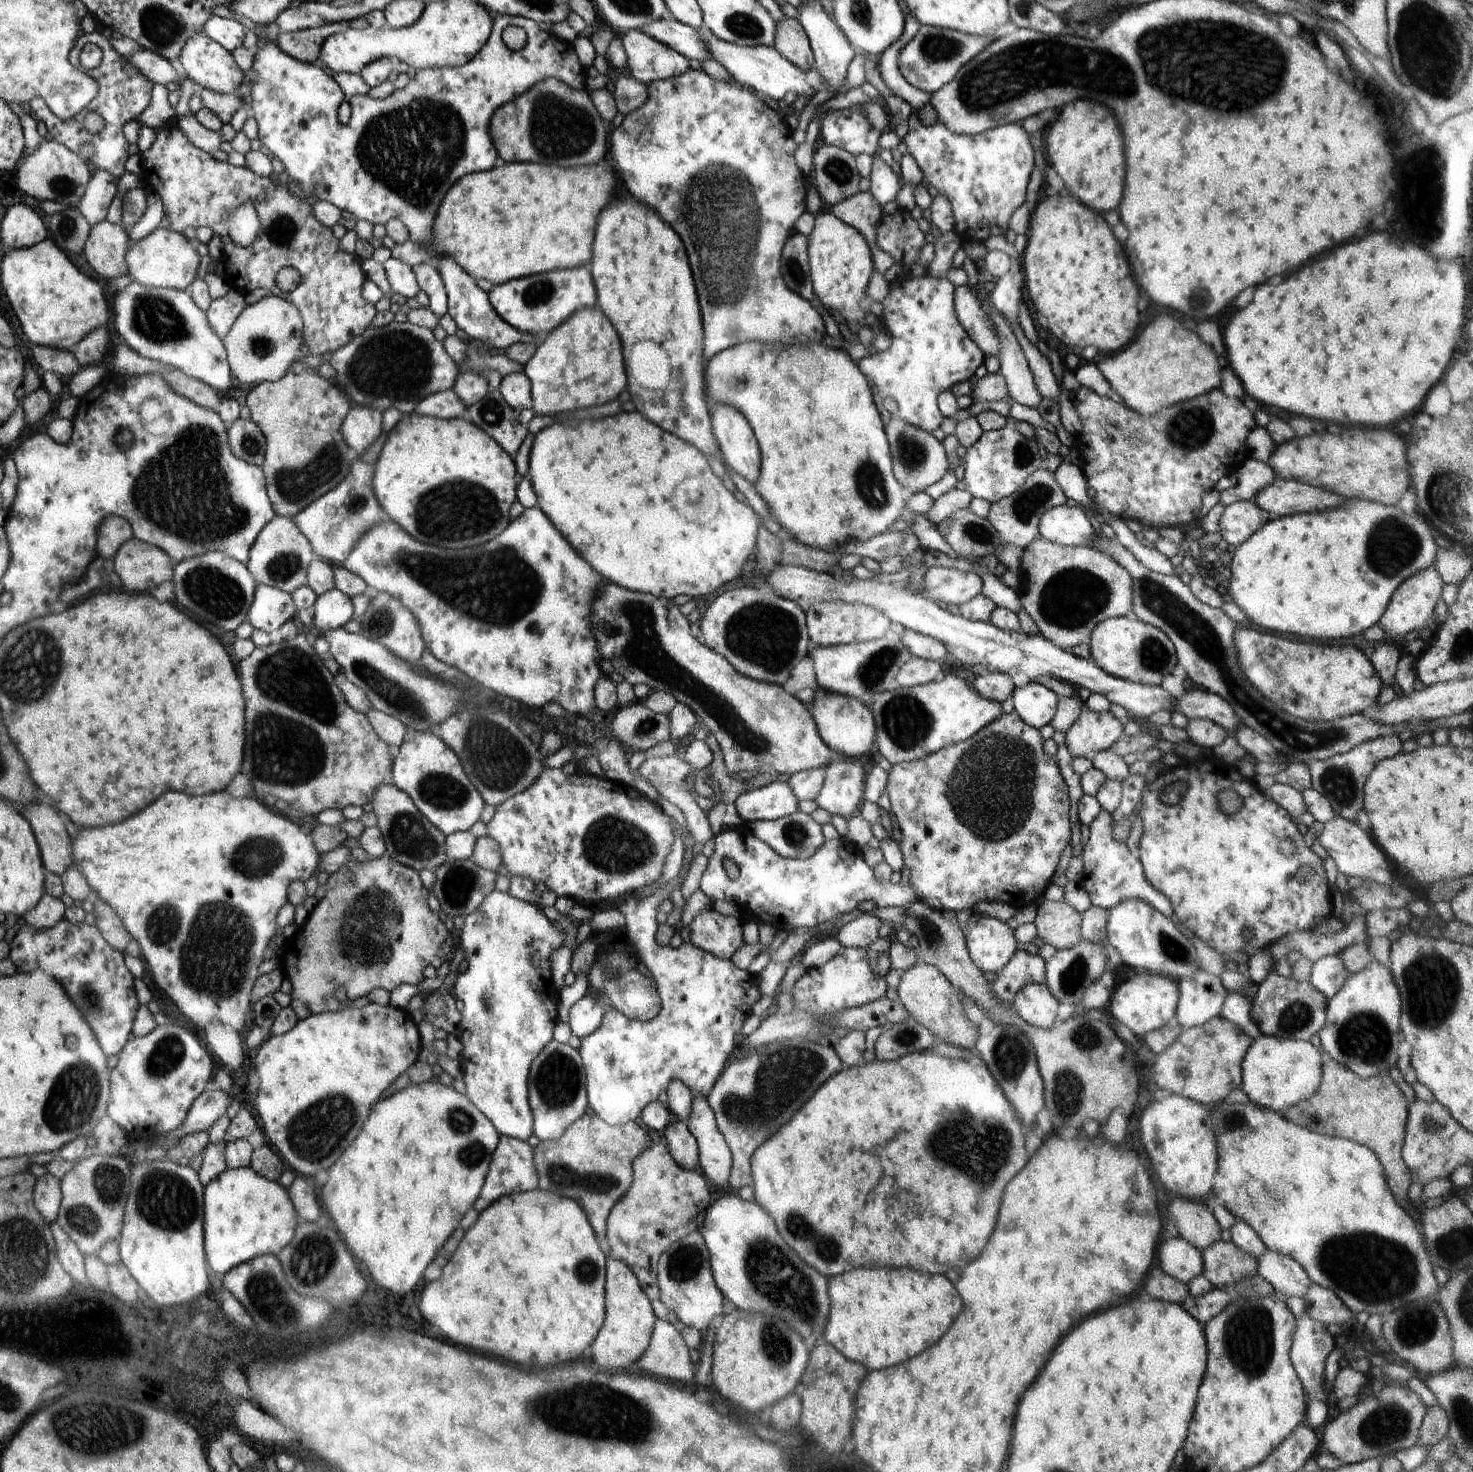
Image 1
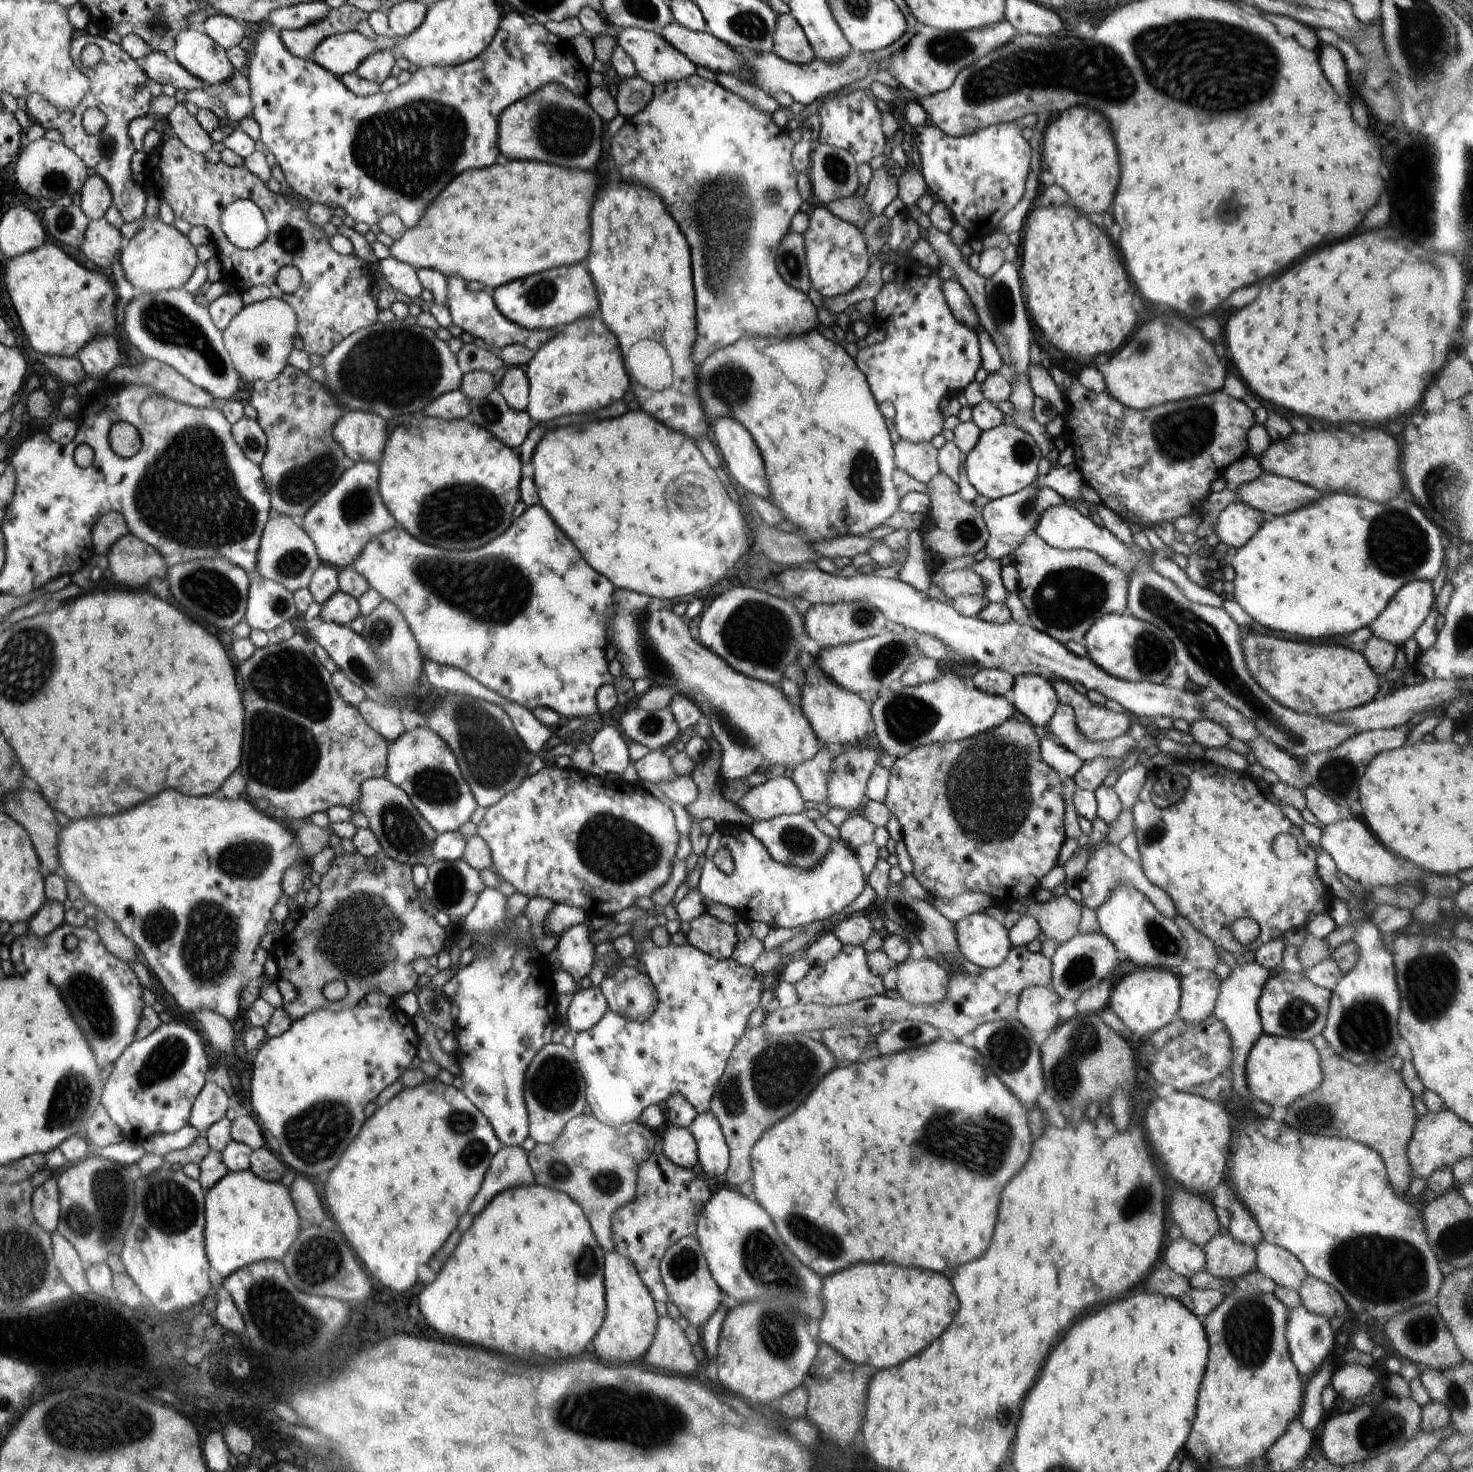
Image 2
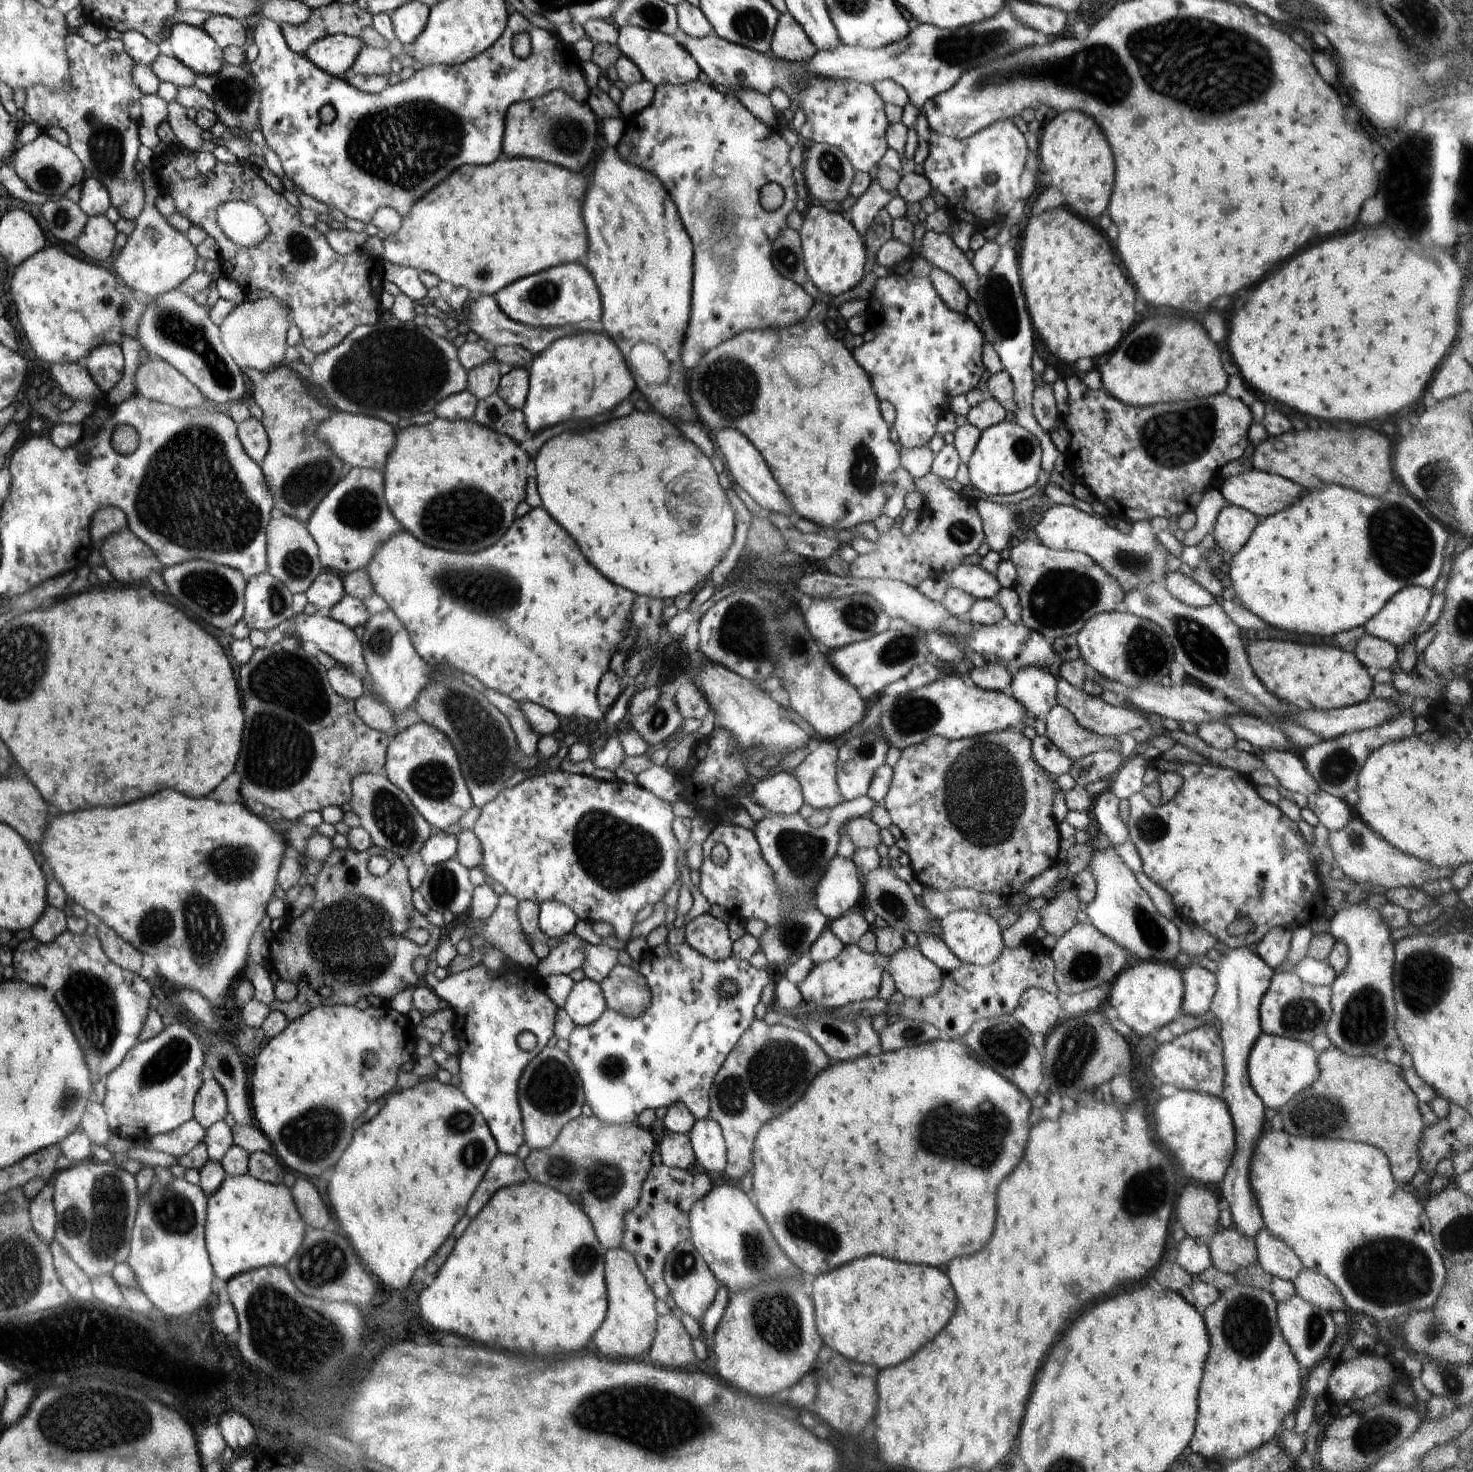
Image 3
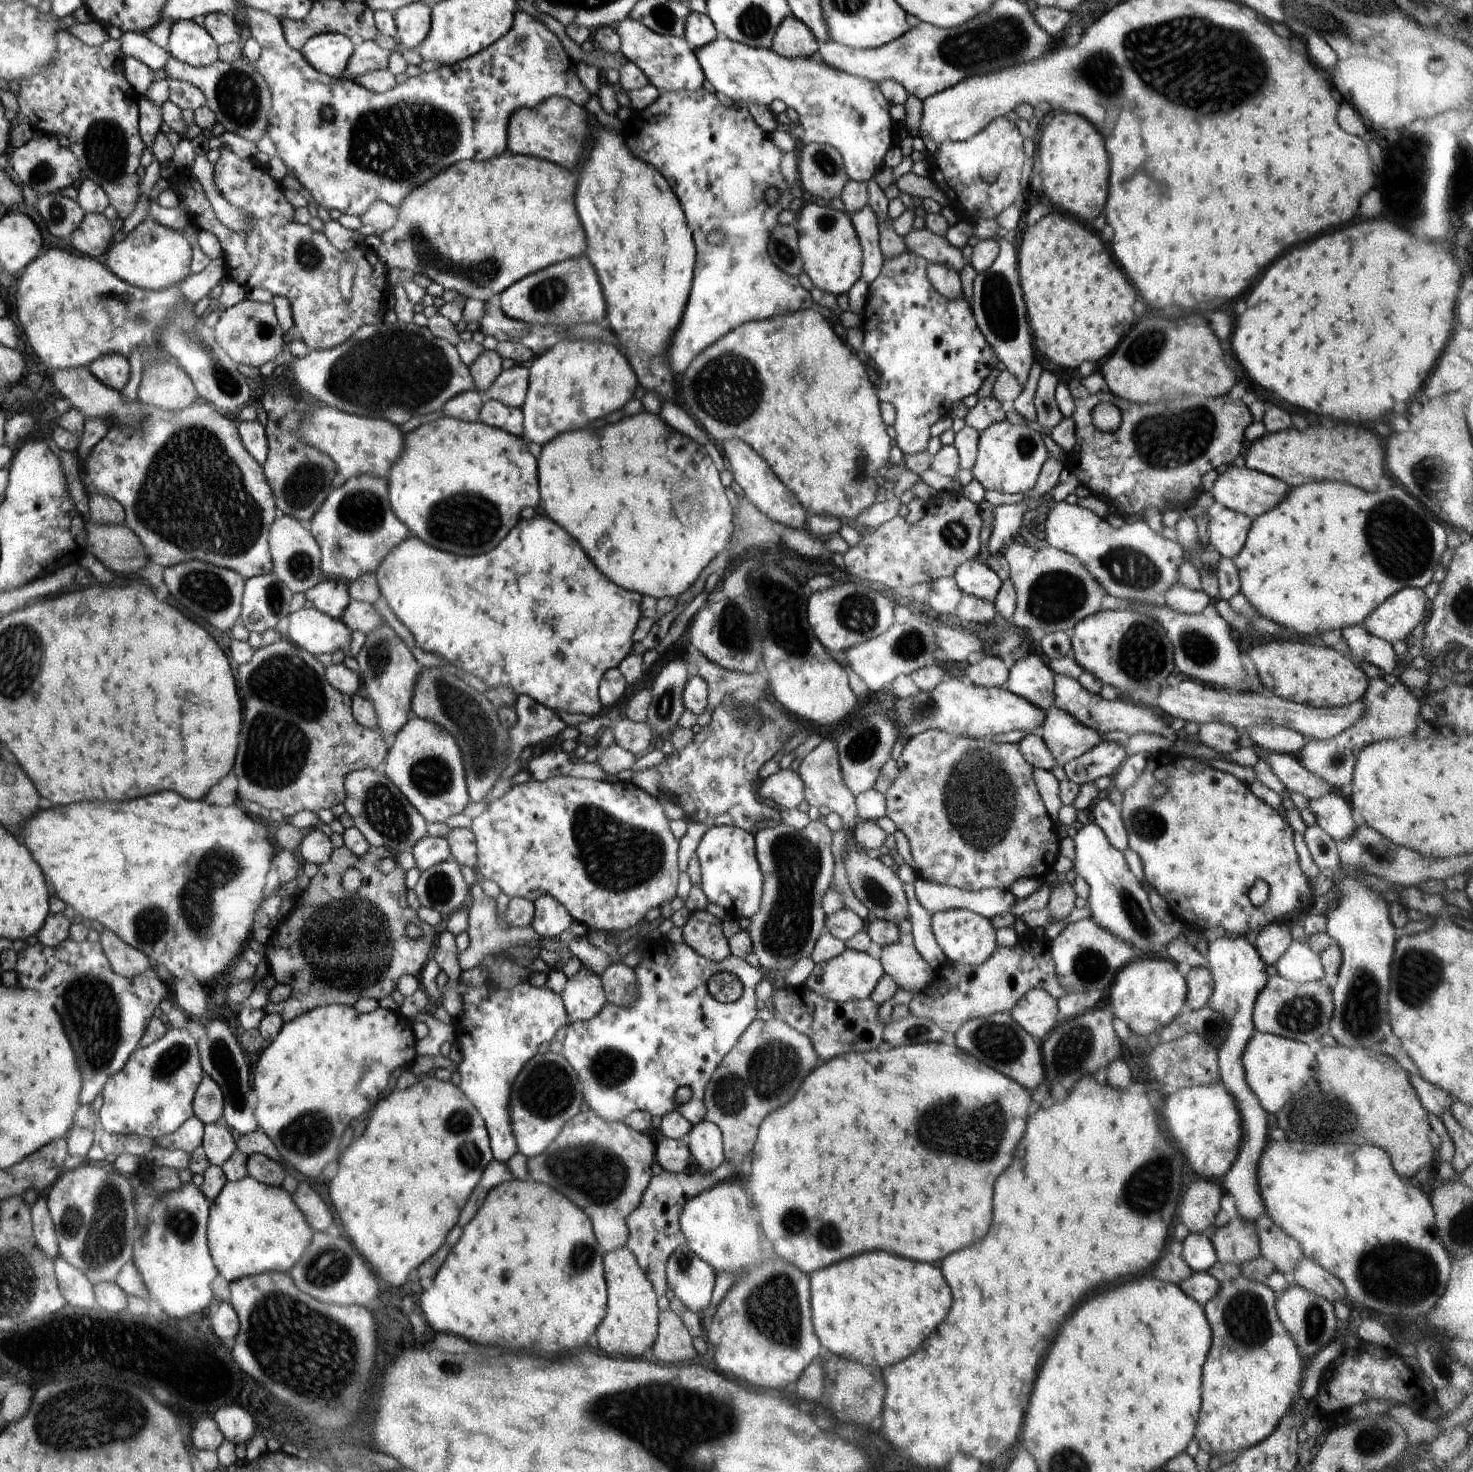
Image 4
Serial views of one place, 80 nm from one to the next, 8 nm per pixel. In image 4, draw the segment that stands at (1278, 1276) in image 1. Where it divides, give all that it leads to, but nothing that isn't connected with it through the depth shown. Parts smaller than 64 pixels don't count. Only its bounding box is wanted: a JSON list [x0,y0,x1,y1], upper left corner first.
[1256,1213,1303,1277]

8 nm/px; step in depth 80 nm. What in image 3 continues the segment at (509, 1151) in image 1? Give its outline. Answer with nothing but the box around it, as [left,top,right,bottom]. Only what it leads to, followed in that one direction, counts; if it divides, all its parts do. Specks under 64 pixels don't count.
[465,1153,529,1218]

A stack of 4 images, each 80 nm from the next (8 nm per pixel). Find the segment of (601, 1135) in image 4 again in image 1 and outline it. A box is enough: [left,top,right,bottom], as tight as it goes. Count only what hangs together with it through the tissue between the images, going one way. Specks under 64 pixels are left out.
[533,1113,652,1248]

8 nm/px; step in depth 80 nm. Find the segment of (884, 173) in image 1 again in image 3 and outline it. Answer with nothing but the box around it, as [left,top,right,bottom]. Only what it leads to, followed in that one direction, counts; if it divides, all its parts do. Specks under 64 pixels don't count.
[849,179,892,242]

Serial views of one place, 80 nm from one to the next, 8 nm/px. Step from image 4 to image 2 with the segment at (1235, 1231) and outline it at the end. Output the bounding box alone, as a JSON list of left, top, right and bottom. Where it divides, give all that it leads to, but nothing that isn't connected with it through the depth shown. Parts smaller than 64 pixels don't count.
[1203,1231,1257,1281]

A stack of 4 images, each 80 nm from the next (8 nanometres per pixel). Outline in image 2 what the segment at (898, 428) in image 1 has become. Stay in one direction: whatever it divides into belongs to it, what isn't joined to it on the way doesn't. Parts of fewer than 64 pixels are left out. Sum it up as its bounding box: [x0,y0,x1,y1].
[893,439,941,484]

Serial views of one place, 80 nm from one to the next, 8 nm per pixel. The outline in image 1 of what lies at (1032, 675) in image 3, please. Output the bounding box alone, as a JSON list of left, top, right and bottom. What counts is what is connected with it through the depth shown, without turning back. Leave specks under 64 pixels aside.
[1011,681,1059,729]

